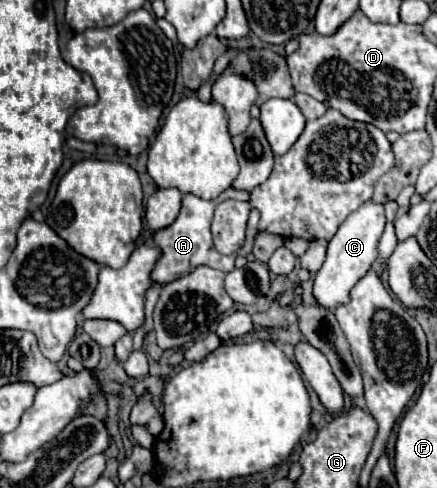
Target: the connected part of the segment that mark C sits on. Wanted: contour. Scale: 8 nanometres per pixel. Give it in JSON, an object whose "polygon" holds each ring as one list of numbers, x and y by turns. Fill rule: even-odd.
{"polygon":[[366,201,358,211,346,217,336,235,330,239,326,261,314,277,314,297,320,307,336,309,350,301,350,289,370,271,372,263,378,259,378,241,382,237,384,225,384,205,374,205,372,201]]}

